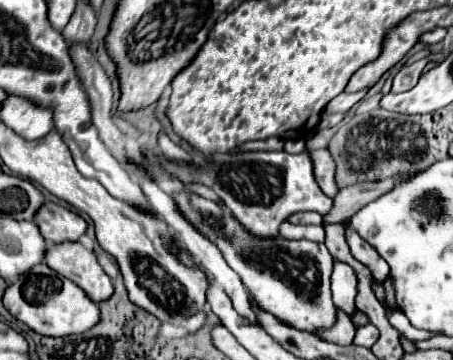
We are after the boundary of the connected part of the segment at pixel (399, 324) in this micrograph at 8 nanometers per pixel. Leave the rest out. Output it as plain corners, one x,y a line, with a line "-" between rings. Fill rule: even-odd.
390,307
386,309
386,319
388,319
388,323
390,323
396,331
400,331
400,333
402,333
406,339
410,339
410,341
429,339
437,335
436,333
422,331
422,329
412,327
404,313
398,313
396,309
390,309

